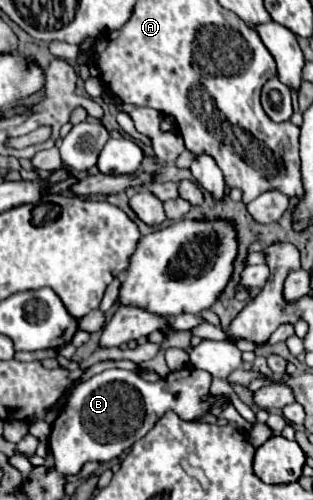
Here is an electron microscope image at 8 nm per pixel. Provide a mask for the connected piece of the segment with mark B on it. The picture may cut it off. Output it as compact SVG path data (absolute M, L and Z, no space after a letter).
M186 366L178 372L170 372L158 382L146 382L132 370L104 370L90 380L76 386L70 400L58 414L50 432L50 452L56 468L74 476L84 462L98 460L110 462L124 450L146 436L146 432L168 412L176 412L182 420L200 420L212 408L206 400L210 394L212 376L194 366Z

